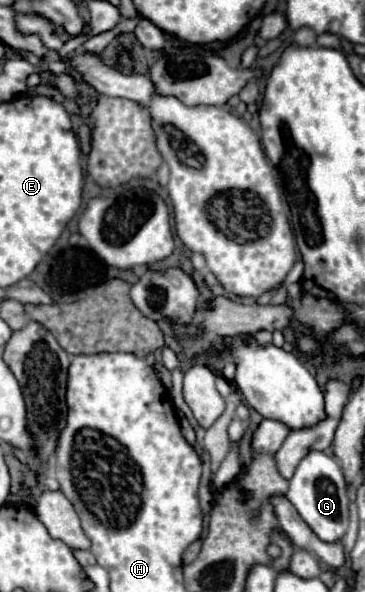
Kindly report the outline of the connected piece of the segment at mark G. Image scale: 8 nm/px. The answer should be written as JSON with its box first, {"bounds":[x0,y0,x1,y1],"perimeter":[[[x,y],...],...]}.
{"bounds":[287,451,349,543],"perimeter":[[[311,451],[295,469],[293,477],[289,479],[287,499],[295,505],[303,521],[311,527],[311,531],[325,543],[337,543],[345,537],[349,529],[349,499],[347,499],[347,483],[343,469],[339,463],[321,453]]]}

